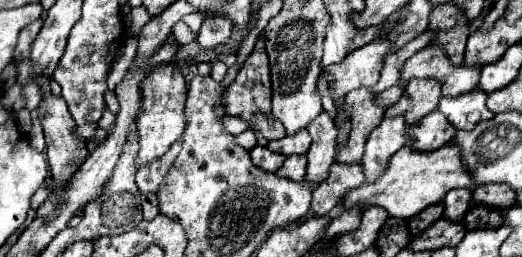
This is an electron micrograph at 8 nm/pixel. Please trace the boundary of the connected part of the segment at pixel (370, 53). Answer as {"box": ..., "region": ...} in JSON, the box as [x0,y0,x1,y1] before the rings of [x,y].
{"box":[317,40,391,100],"region":[[[375,40],[359,50],[355,54],[349,54],[343,62],[327,66],[327,74],[331,74],[331,88],[329,80],[321,74],[317,80],[317,94],[319,96],[331,96],[333,100],[343,98],[347,92],[363,86],[373,86],[379,80],[379,72],[383,68],[383,58],[389,50],[391,42],[387,40]]]}

